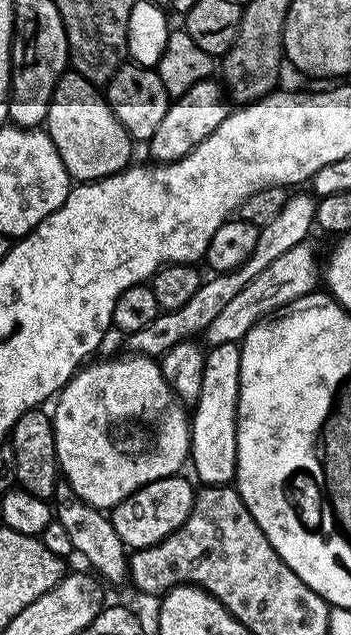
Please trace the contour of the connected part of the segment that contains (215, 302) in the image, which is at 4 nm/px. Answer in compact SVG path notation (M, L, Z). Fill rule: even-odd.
M291 194L284 209L280 209L280 214L268 225L260 228L256 237L256 249L252 249L250 256L238 268L210 277L214 279L207 278L200 285L200 289L196 289L196 297L190 298L188 305L184 305L180 309L162 311L156 317L156 321L144 325L144 329L129 332L125 336L125 350L140 355L161 357L164 353L168 353L168 349L172 349L172 345L182 343L185 339L201 336L208 329L208 325L212 325L212 320L236 298L236 293L240 293L240 289L244 289L244 285L248 285L257 275L264 273L264 269L268 269L268 265L272 265L272 261L276 261L276 257L288 253L288 249L292 249L292 245L300 245L311 238L310 230L313 232L316 227L314 214L317 208L318 205L313 194Z

